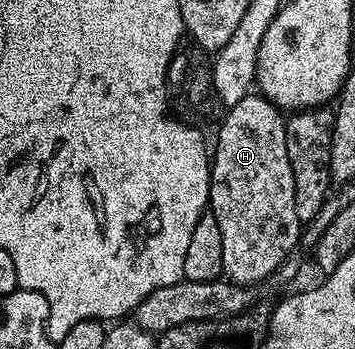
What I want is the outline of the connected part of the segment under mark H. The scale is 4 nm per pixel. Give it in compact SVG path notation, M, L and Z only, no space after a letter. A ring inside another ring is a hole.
M251 92L225 113L226 119L218 130L218 143L212 146L208 210L216 216L216 224L220 224L220 237L224 243L223 275L238 286L250 288L255 285L253 282L265 283L280 264L295 253L294 245L298 238L300 242L303 237L304 226L296 216L294 177L286 143L287 119L283 111L266 98Z

